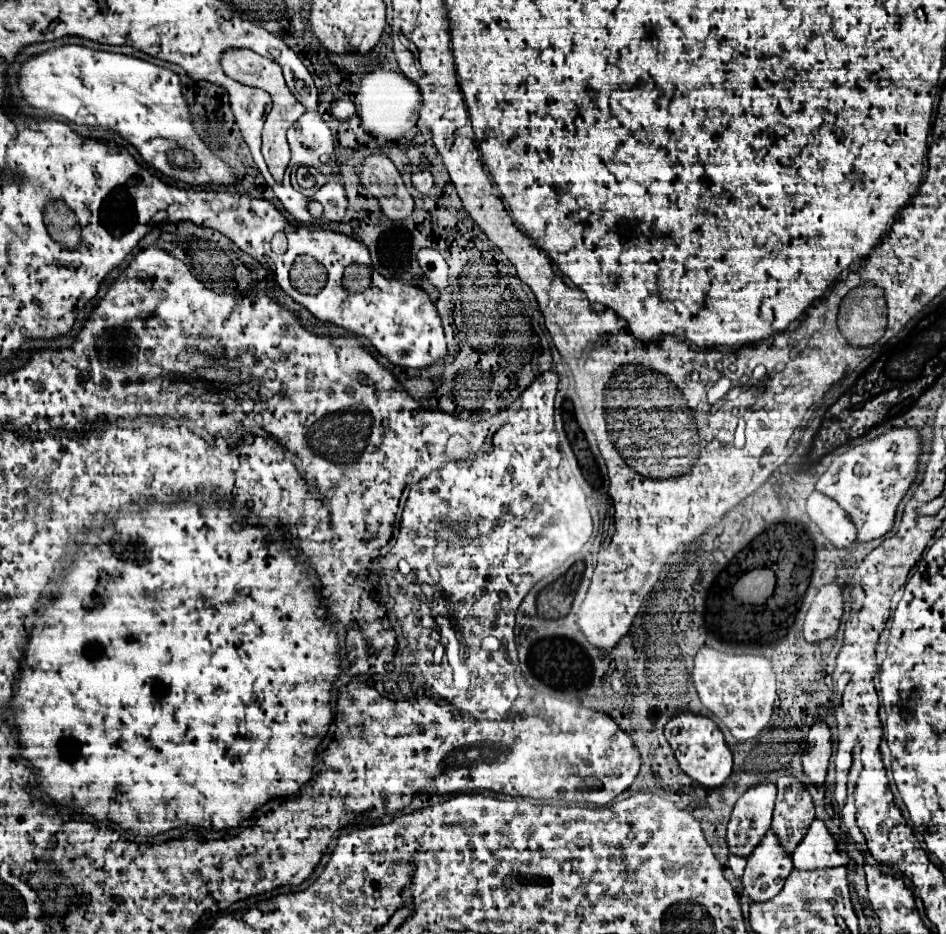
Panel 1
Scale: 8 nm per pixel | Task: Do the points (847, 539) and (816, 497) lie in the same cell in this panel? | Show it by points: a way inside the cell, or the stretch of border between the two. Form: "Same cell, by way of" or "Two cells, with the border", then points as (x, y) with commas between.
Same cell, by way of (828, 523)

